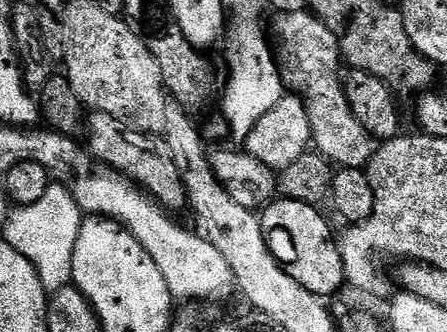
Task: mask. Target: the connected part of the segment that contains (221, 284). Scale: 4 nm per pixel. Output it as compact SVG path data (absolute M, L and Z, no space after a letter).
M82 174L75 179L78 181L72 184L74 201L83 213L115 220L117 224L127 228L138 239L140 246L144 246L156 266L160 266L160 274L164 274L164 282L168 282L168 290L175 301L198 302L194 300L235 295L234 275L228 262L224 262L224 254L220 254L216 246L208 243L205 236L194 230L188 232L180 225L173 224L166 217L169 215L153 199L123 177L117 174L94 175Z

